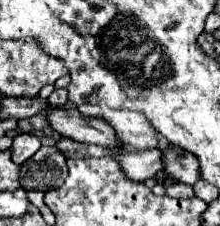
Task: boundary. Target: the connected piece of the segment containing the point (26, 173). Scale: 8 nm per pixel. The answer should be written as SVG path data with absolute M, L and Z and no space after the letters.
M41 147L21 165L21 187L25 191L49 191L59 187L67 175L65 155L57 147Z

